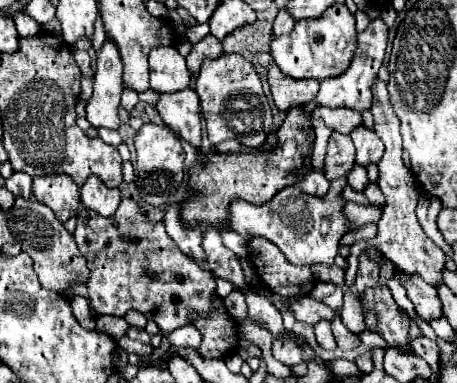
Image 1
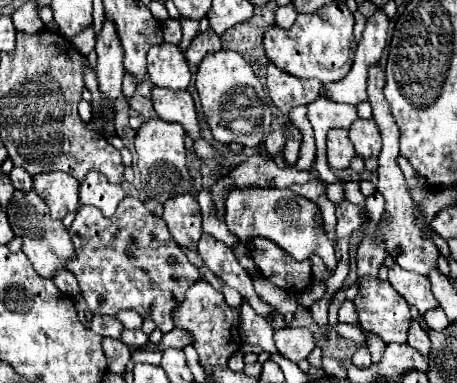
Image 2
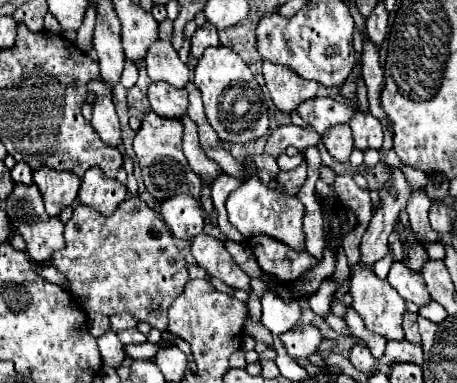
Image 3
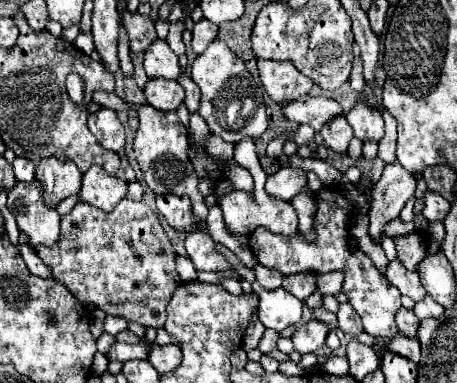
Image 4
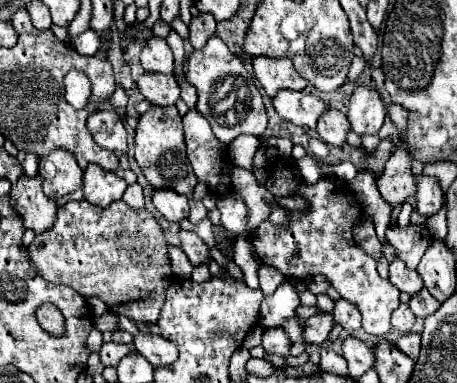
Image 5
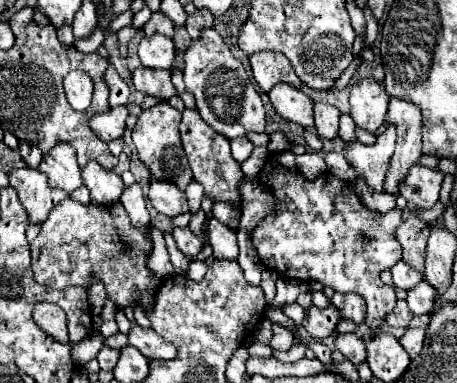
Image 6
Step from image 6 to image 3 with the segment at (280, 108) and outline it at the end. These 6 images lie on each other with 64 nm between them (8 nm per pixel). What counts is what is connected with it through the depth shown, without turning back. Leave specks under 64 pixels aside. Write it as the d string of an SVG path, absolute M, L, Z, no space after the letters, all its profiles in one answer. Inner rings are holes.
M316 96L312 100L306 100L294 110L306 124L310 124L318 134L322 134L326 128L334 124L348 122L354 114L354 110L346 104L340 104L332 98L322 98Z

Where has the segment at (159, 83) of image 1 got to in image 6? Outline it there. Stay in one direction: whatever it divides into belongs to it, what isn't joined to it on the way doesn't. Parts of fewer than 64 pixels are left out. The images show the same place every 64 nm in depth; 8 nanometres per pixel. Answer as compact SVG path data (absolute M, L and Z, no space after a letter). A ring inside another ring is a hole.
M152 34L150 38L140 40L138 56L142 66L168 70L172 68L172 60L174 60L174 44L164 34Z

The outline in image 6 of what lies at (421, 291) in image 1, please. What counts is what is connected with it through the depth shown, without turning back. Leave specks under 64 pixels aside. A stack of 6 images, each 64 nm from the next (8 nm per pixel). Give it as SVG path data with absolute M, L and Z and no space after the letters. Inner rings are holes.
M404 260L396 262L396 264L392 266L392 270L390 270L390 272L392 272L394 284L396 284L398 288L404 288L404 290L408 290L408 288L416 286L420 280L424 280L424 278L420 276L420 272L412 270L412 266L404 264Z

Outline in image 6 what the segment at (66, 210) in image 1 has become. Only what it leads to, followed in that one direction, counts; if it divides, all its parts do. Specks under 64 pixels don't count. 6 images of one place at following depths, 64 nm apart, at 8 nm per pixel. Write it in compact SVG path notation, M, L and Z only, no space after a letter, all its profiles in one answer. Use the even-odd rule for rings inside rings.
M60 142L56 144L56 148L52 148L52 152L46 152L38 170L48 176L54 188L60 188L68 194L82 186L76 152L68 142Z

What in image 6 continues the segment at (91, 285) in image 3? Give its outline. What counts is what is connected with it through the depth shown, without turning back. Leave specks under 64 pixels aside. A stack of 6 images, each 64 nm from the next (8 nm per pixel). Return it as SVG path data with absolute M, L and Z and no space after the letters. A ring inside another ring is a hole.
M62 200L50 212L42 224L42 232L30 242L34 280L46 288L64 290L68 286L86 284L86 278L94 272L106 284L108 296L118 310L124 310L132 302L132 288L140 290L140 304L148 308L154 300L152 288L160 284L160 278L152 276L146 268L146 258L152 254L152 244L142 232L138 232L122 206L96 206L80 204L74 200Z

